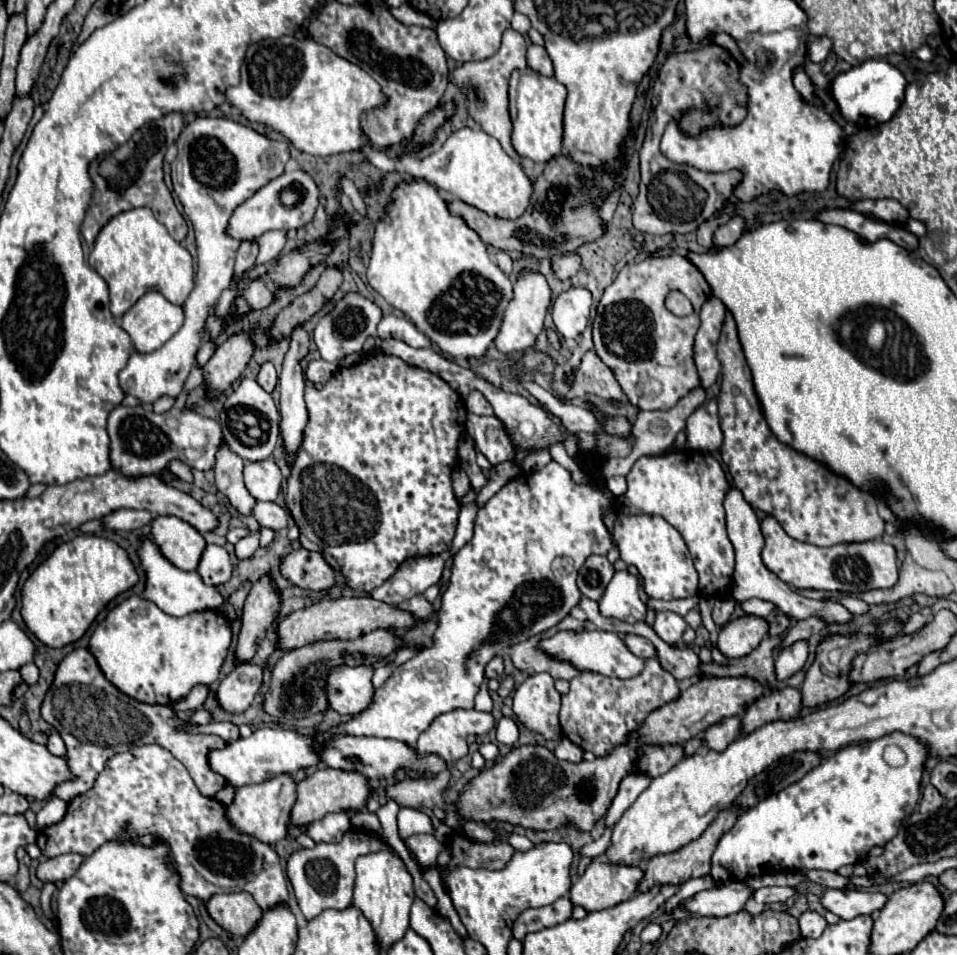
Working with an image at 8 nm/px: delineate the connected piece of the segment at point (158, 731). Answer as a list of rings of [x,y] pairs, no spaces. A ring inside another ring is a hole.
[[[75,649],[59,663],[53,687],[47,691],[45,701],[41,705],[41,715],[63,737],[67,745],[71,771],[77,775],[77,781],[61,783],[53,791],[53,795],[57,795],[67,803],[77,795],[87,793],[93,787],[97,775],[103,771],[105,763],[115,753],[127,751],[127,743],[131,745],[131,741],[157,743],[165,747],[175,759],[179,759],[185,765],[197,789],[205,797],[215,797],[215,793],[227,785],[227,781],[209,767],[209,759],[207,759],[209,751],[223,749],[227,745],[221,737],[189,735],[185,731],[175,731],[173,727],[169,727],[169,715],[173,715],[173,709],[169,705],[147,705],[115,689],[115,685],[111,685],[103,677],[89,649]],[[99,743],[113,743],[113,745],[99,745]]]

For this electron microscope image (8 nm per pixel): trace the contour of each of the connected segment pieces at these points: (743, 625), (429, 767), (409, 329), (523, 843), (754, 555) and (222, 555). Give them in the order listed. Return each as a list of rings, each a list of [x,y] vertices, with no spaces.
[[[743,615],[721,627],[717,649],[729,659],[741,659],[761,643],[767,629],[769,625],[765,619]]]
[[[339,737],[331,749],[323,749],[323,763],[331,769],[341,771],[357,771],[367,781],[377,783],[385,779],[387,783],[395,781],[395,773],[403,769],[407,775],[431,775],[437,777],[441,771],[447,769],[447,761],[435,753],[419,753],[415,747],[395,741],[395,739],[377,739],[377,737]]]
[[[385,315],[377,325],[377,335],[381,339],[399,339],[411,347],[431,347],[431,341],[405,317]]]
[[[511,833],[507,839],[515,849],[520,851],[528,851],[534,847],[534,844],[526,837],[516,833]]]
[[[729,489],[727,497],[725,497],[725,511],[727,511],[727,533],[729,539],[735,547],[735,555],[737,555],[737,567],[735,567],[735,585],[733,585],[733,599],[737,603],[749,601],[749,599],[763,599],[773,603],[779,611],[783,611],[791,621],[801,621],[801,619],[809,619],[809,617],[817,617],[825,623],[849,623],[853,621],[853,613],[847,611],[841,603],[837,601],[815,601],[815,599],[807,599],[803,595],[799,595],[797,591],[793,591],[787,583],[783,583],[775,573],[771,573],[763,561],[761,561],[761,549],[763,549],[763,535],[759,531],[759,521],[755,511],[751,509],[751,505],[743,499],[743,495],[739,493],[739,489]]]
[[[207,545],[207,549],[203,551],[203,557],[199,561],[197,573],[201,575],[205,585],[219,587],[219,585],[227,583],[233,573],[233,565],[231,565],[227,551],[219,545]]]

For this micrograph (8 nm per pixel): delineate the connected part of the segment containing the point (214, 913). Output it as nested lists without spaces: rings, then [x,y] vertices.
[[[245,891],[239,893],[217,893],[205,901],[211,919],[233,935],[247,935],[247,929],[259,921],[261,907]]]

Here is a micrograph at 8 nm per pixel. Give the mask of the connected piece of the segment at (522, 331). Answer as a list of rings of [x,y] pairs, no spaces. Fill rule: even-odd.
[[[521,273],[517,277],[517,283],[515,283],[515,297],[511,301],[511,305],[507,307],[507,313],[503,317],[503,325],[501,325],[501,331],[499,331],[499,337],[495,339],[495,345],[499,349],[499,353],[523,353],[525,349],[533,347],[537,335],[543,331],[543,321],[545,321],[545,313],[547,313],[547,307],[551,303],[551,289],[545,281],[543,275],[539,273]]]

